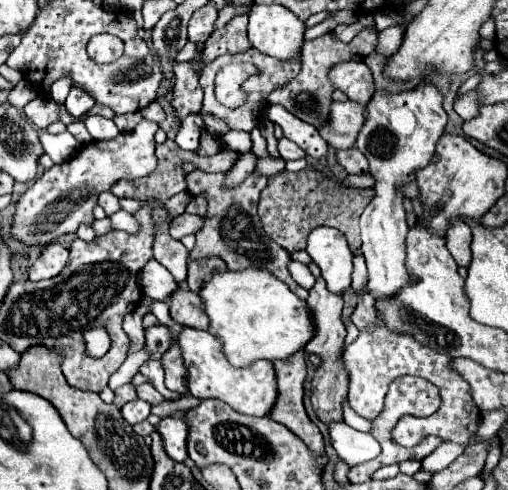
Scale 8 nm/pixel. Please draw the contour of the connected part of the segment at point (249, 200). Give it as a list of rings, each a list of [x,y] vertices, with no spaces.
[[[191,172],[185,178],[189,194],[205,192],[209,202],[209,208],[207,208],[209,218],[203,224],[203,228],[195,234],[197,242],[195,242],[195,248],[191,250],[191,258],[203,258],[203,256],[215,254],[227,262],[229,270],[241,270],[249,266],[271,270],[279,280],[283,280],[293,290],[293,294],[297,294],[301,300],[307,300],[307,290],[301,288],[287,270],[287,264],[291,262],[291,254],[287,254],[283,246],[277,246],[277,242],[273,242],[263,232],[263,226],[257,214],[259,194],[267,186],[267,178],[251,174],[241,186],[229,188],[229,190],[221,186],[223,178],[225,174],[207,174],[207,172]]]

